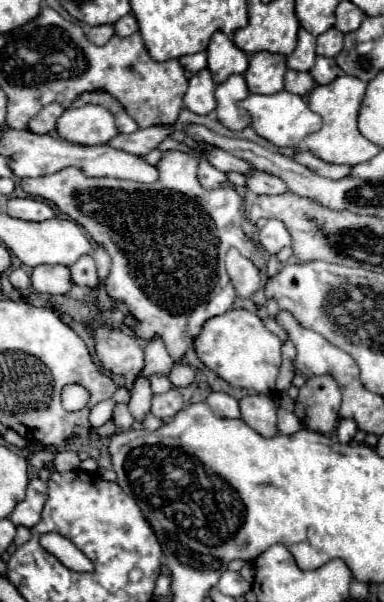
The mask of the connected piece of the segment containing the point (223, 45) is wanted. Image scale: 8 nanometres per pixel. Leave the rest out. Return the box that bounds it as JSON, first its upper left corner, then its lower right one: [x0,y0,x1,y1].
[207,31,247,83]

